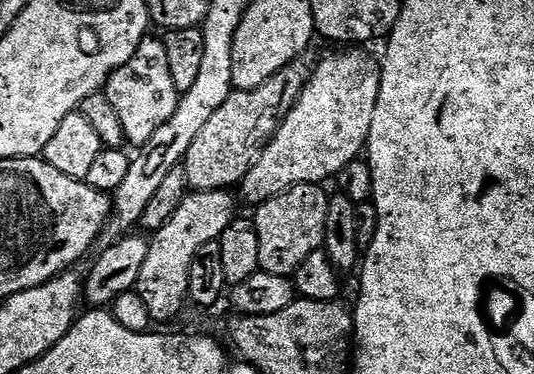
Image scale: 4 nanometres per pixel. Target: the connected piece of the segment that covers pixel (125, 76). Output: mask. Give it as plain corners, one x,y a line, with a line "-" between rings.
148,36
142,41
132,60
110,73
104,93
112,103
116,116
120,116
127,143
131,147
146,147
152,136
156,136
156,132
160,132
160,128
172,120
180,97
176,84
172,84
172,72
168,68
168,52
163,39

